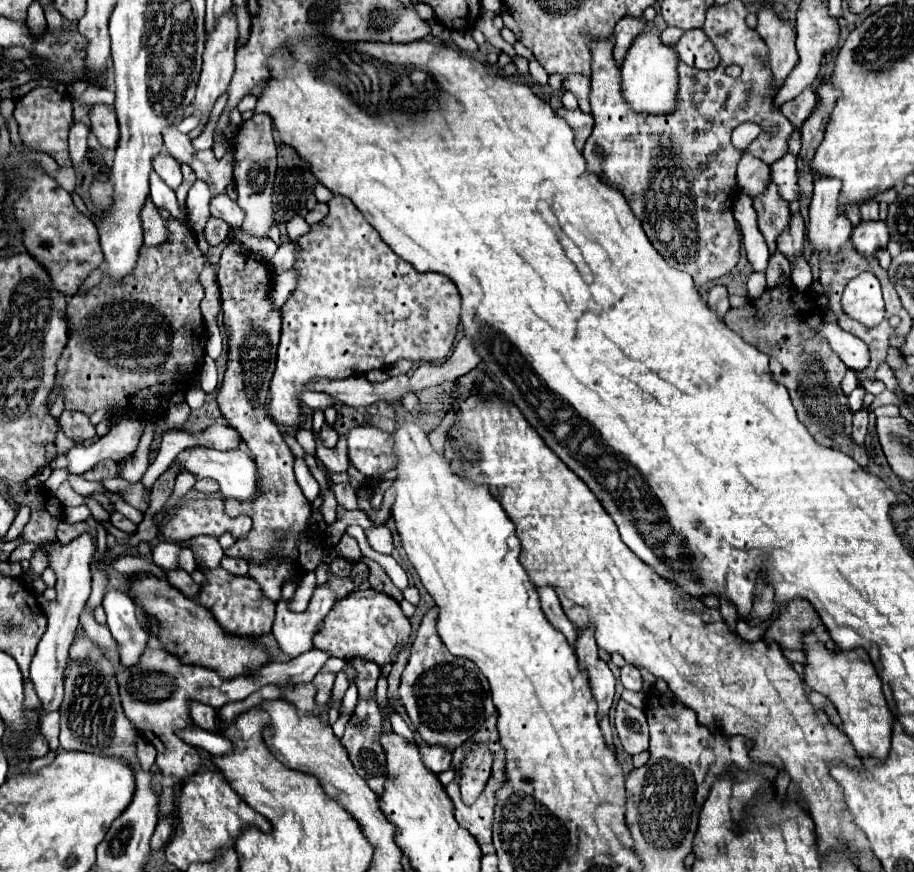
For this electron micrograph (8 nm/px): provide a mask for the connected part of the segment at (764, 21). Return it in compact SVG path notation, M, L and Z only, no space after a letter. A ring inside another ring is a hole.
M762 6L758 10L756 32L770 48L770 68L774 74L774 86L780 88L784 78L798 64L796 28L794 24L782 20L772 6Z

